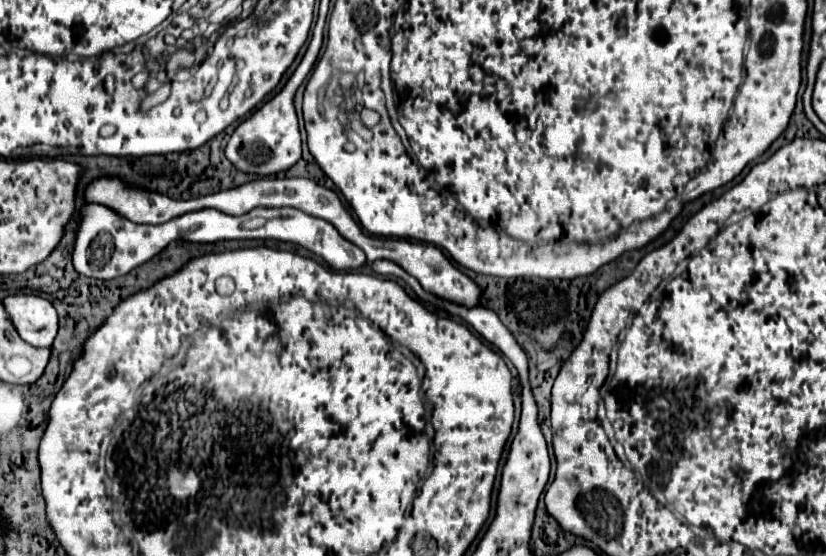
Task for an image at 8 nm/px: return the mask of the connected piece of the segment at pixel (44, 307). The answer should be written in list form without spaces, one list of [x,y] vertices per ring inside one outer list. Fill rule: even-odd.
[[[17,294],[3,300],[19,336],[37,348],[51,348],[57,336],[57,310],[35,294]]]

